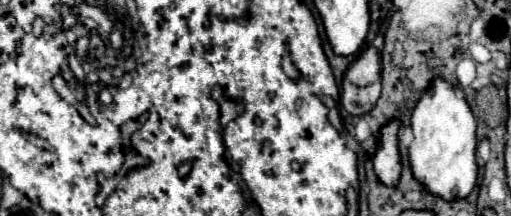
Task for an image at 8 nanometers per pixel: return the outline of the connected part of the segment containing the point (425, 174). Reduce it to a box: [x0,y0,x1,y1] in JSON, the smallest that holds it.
[408,79,476,199]

